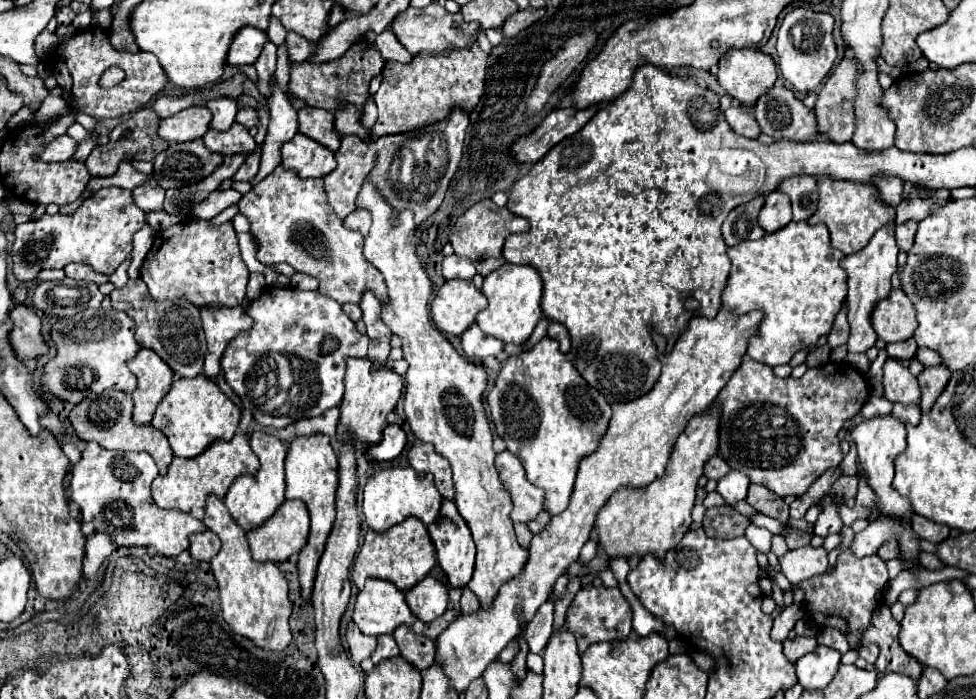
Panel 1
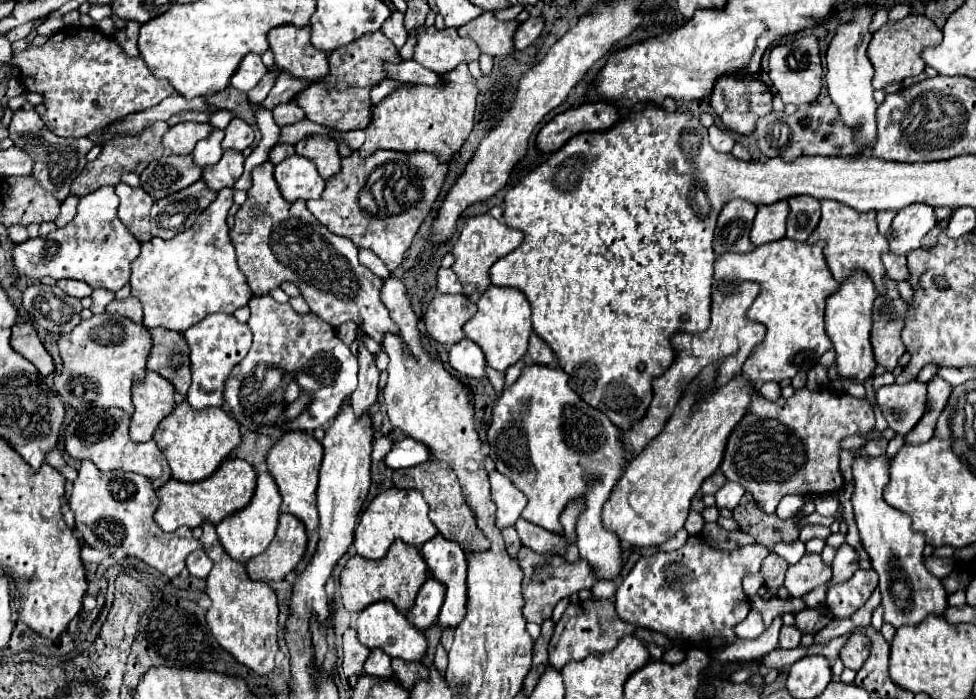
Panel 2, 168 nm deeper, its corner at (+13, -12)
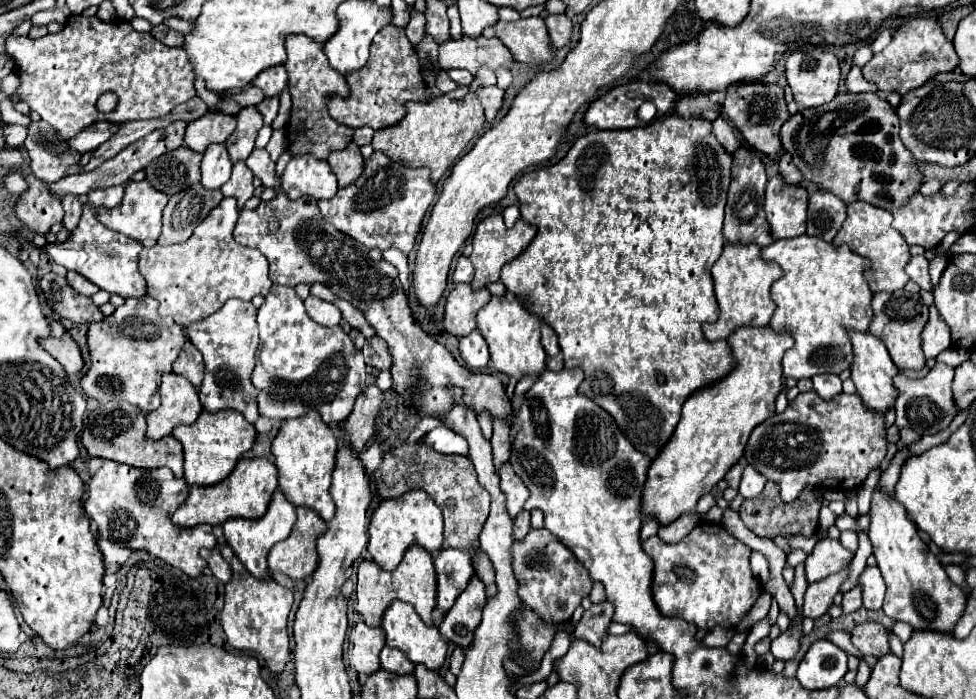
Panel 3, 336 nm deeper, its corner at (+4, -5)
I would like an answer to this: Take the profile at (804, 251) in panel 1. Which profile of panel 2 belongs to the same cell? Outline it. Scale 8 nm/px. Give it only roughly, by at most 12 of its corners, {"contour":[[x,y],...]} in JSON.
{"contour":[[784,237],[714,263],[716,289],[760,285],[766,327],[742,367],[792,379],[832,349],[824,301],[838,283],[822,241]]}

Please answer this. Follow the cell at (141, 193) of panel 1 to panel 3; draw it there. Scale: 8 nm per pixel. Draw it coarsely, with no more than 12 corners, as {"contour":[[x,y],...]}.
{"contour":[[131,180],[113,210],[95,208],[113,232],[157,244],[169,196]]}

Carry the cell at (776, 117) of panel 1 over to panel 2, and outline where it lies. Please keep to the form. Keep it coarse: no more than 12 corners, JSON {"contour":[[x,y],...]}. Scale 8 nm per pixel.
{"contour":[[834,105],[770,111],[754,137],[766,157],[862,153]]}

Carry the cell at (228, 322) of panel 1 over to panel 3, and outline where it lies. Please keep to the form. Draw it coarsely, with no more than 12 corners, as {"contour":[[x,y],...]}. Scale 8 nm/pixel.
{"contour":[[227,300],[187,328],[201,350],[207,412],[251,424],[259,348],[251,302]]}

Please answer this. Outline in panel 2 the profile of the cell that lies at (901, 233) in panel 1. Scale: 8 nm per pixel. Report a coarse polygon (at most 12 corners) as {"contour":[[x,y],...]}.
{"contour":[[892,251],[882,255],[886,275],[892,281],[908,277],[906,257]]}

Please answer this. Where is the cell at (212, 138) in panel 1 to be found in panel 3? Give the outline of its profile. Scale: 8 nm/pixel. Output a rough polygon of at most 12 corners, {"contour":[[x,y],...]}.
{"contour":[[245,162],[233,166],[231,180],[221,188],[235,198],[239,210],[255,192]]}

